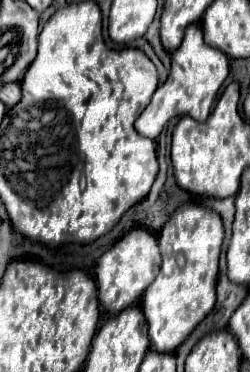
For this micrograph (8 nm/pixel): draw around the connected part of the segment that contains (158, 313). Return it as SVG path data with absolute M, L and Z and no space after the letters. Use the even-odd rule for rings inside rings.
M200 204L180 206L160 230L160 274L148 286L140 302L148 324L152 350L160 354L172 354L212 310L216 302L218 256L222 250L222 240L222 218L214 210L204 208Z

